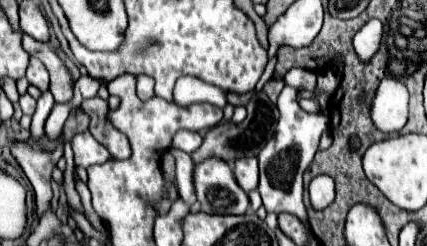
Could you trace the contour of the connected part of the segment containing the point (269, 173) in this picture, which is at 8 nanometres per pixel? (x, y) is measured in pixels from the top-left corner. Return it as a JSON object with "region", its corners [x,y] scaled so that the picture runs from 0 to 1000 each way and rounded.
{"region":[[[667,350],[663,374],[653,382],[649,439],[653,439],[649,537],[607,626],[607,691],[611,691],[607,780],[625,862],[644,870],[677,862],[691,870],[705,902],[724,911],[719,854],[710,829],[710,707],[742,618],[756,528],[770,520],[770,480],[714,455],[696,415],[696,366],[681,350]]]}

